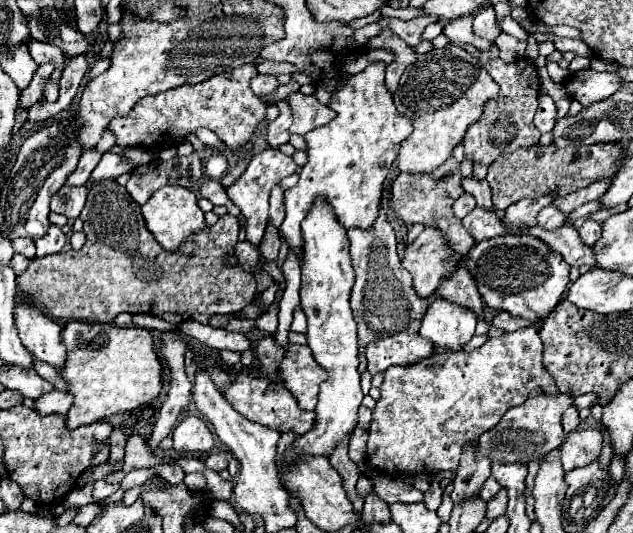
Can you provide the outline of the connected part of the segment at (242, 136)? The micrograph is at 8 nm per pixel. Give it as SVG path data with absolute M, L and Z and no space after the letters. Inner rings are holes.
M254 64L240 66L232 72L216 74L202 84L184 84L168 92L160 92L154 98L142 98L126 116L112 118L110 130L116 134L116 144L158 152L162 148L176 146L196 128L204 126L212 130L228 148L242 148L266 114L266 104L254 96L252 90L248 90L248 82L254 78L254 74Z

